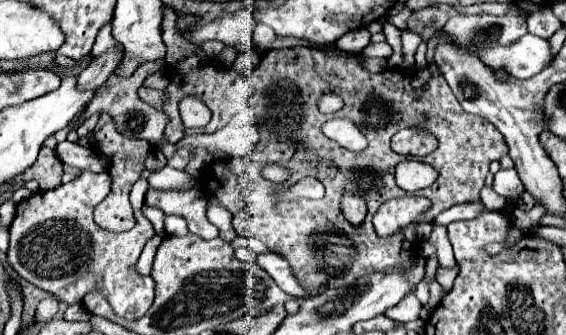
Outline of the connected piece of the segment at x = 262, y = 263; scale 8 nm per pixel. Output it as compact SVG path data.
M260 254L256 260L258 260L258 266L264 268L284 292L298 296L298 298L302 298L306 294L306 290L298 284L298 280L294 278L294 274L284 258L280 258L278 254Z

